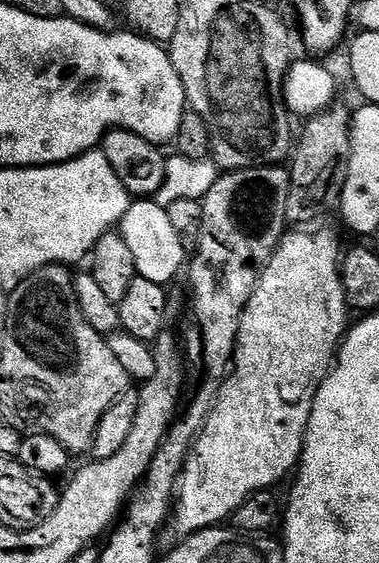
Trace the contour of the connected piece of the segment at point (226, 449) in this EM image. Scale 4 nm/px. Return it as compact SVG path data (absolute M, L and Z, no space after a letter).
M294 229L283 235L274 255L258 276L258 283L242 314L230 374L178 475L176 502L172 507L174 531L178 537L225 524L249 495L277 488L277 483L286 474L289 476L301 460L314 398L348 330L348 304L340 266L343 248L338 248L338 239L332 232L310 230L314 229Z

